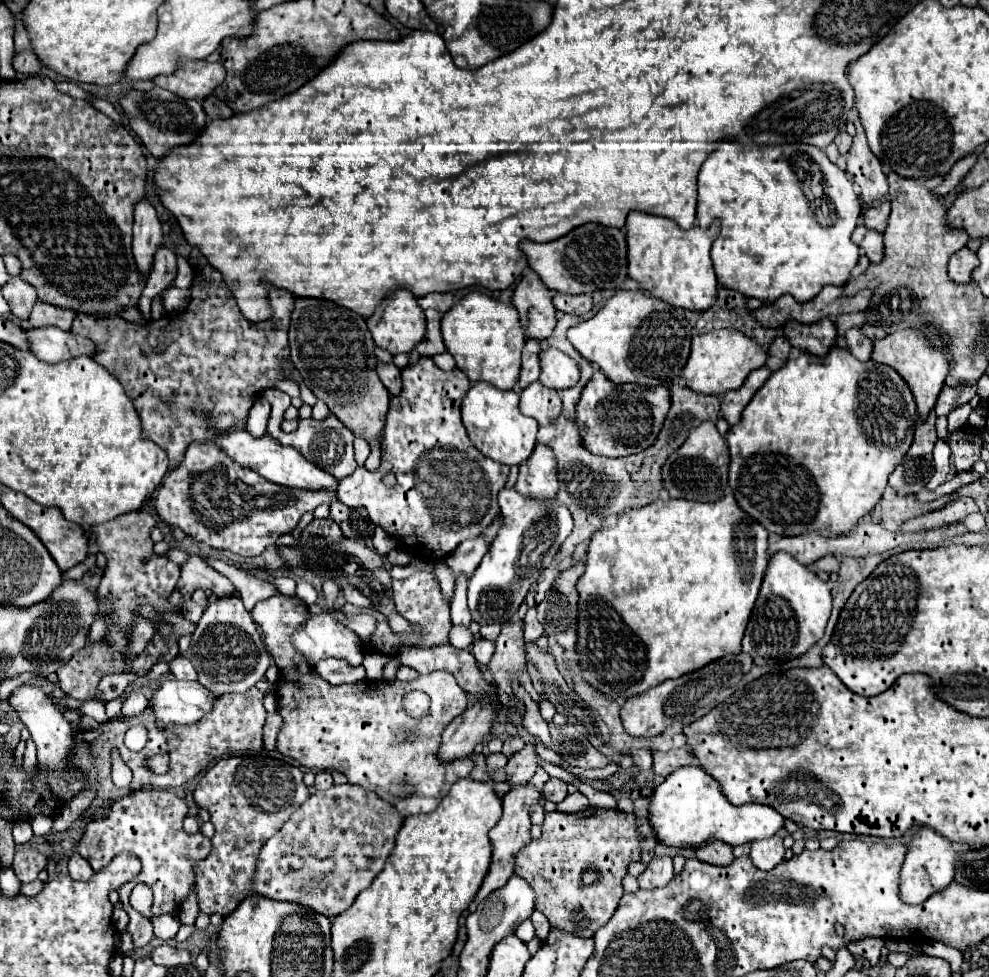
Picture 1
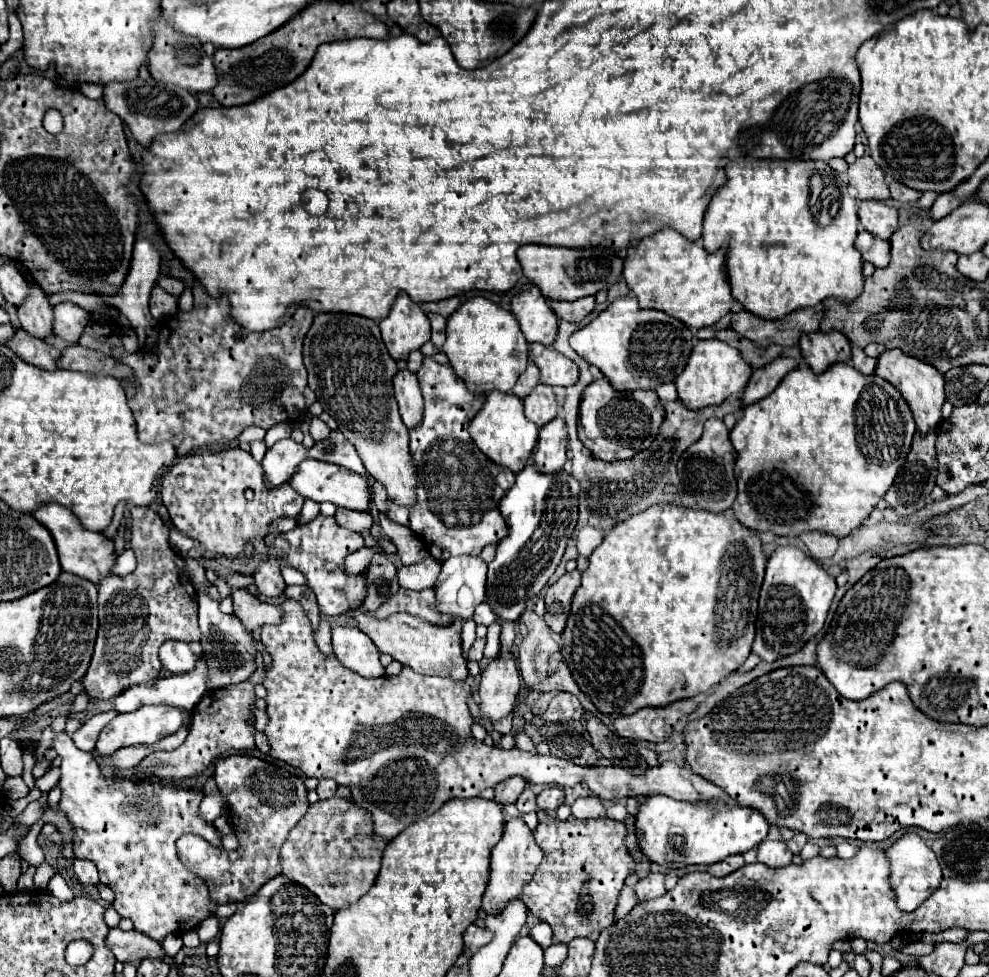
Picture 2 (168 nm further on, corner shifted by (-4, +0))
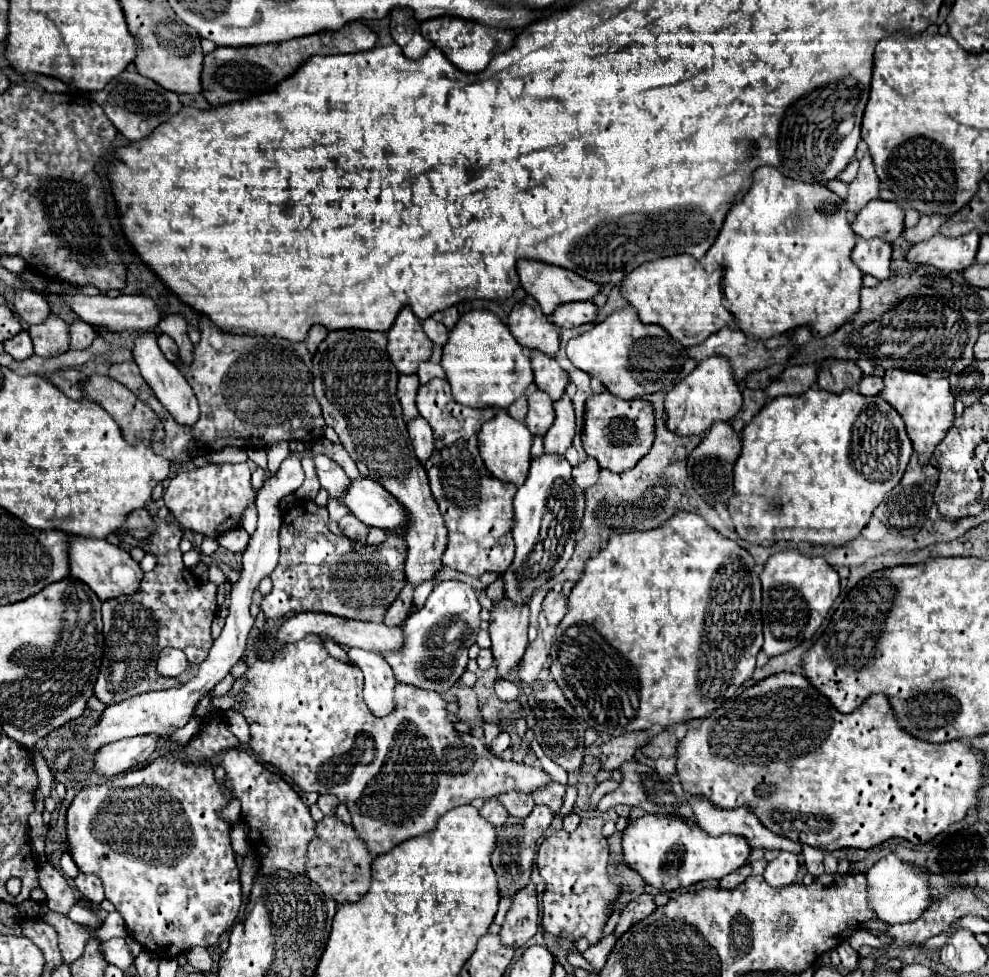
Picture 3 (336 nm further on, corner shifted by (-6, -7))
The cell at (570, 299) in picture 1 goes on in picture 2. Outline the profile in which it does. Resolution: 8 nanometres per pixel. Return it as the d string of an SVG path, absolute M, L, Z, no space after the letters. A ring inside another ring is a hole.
M586 296L574 302L556 302L556 300L550 302L552 312L566 322L582 322L594 310L594 306L596 306L594 296Z

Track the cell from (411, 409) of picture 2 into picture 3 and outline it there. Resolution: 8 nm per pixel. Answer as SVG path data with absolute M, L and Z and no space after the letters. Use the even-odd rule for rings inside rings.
M420 415L414 417L414 419L410 419L406 425L408 425L408 435L410 435L410 439L412 439L416 457L424 463L424 459L428 459L428 455L432 453L432 447L434 447L432 429L430 429L430 425L426 423L426 419L420 417Z

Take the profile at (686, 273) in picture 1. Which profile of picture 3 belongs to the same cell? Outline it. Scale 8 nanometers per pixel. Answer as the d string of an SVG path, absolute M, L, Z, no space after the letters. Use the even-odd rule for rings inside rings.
M688 253L648 261L626 275L622 295L638 311L642 323L662 325L686 347L700 345L722 327L734 325L734 315L722 305L722 273L708 273L698 259Z

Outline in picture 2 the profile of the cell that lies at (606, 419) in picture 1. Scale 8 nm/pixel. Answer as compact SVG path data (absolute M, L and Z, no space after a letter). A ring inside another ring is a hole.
M606 378L594 380L582 392L580 402L580 440L582 444L600 460L616 462L636 456L638 452L650 448L658 428L664 420L664 406L660 404L654 390L634 390L618 392L610 386Z

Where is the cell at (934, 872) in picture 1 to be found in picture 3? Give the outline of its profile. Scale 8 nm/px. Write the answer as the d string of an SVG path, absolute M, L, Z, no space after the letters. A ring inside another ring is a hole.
M888 853L880 861L876 861L868 873L868 899L872 903L872 909L876 911L878 919L886 923L910 923L918 919L926 909L928 903L932 903L932 889L930 889L930 877L928 871L916 871L914 863L900 861L896 853Z

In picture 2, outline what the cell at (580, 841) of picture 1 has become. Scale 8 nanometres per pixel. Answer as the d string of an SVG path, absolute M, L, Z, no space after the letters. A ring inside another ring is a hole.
M538 812L538 828L534 840L544 852L534 880L524 886L522 902L526 908L550 924L554 930L554 944L586 938L592 930L604 930L614 924L614 906L624 880L634 872L634 860L624 846L626 826L622 822L600 820L572 820L562 822L548 812Z

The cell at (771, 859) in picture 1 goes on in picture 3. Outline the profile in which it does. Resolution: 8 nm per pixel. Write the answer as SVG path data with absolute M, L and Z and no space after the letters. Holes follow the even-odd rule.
M782 851L782 853L778 853L778 857L774 861L770 861L766 865L764 879L772 887L784 887L784 885L796 881L796 873L798 873L796 855L788 853L788 851Z

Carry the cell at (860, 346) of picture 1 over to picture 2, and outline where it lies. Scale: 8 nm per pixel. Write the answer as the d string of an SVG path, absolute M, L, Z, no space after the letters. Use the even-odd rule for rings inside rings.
M854 348L854 350L852 350L852 366L854 366L858 372L862 372L864 376L870 376L870 374L874 374L874 370L876 370L876 360L874 360L874 358L868 358L868 356L864 354L864 350Z

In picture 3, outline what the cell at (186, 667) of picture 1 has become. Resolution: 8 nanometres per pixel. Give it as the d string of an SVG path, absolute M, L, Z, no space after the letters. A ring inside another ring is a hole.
M166 647L158 657L156 671L160 671L160 675L164 675L164 677L180 677L188 669L188 665L190 663L182 649Z

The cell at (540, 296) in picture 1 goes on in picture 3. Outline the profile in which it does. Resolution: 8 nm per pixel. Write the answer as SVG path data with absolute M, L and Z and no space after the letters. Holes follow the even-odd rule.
M514 305L508 317L508 329L522 347L556 355L560 347L560 329L542 313L540 305Z

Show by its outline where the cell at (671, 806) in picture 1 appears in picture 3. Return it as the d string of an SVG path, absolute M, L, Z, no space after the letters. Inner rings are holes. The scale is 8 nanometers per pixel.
M648 813L630 821L624 829L622 851L624 861L636 869L648 885L658 889L678 889L704 879L722 879L748 861L752 847L742 835L710 837L704 829L696 829L694 823L676 815Z

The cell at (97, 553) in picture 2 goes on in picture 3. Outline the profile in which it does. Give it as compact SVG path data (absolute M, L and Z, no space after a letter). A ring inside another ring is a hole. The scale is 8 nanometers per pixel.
M68 535L70 539L70 575L84 581L98 597L100 601L112 599L116 595L130 595L136 591L142 579L142 571L138 563L130 557L128 551L108 543L106 539L94 539L94 537L82 537L82 535Z

